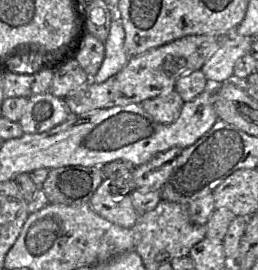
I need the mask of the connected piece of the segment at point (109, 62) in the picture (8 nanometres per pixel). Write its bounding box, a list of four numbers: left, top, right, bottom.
[91,20,130,83]

